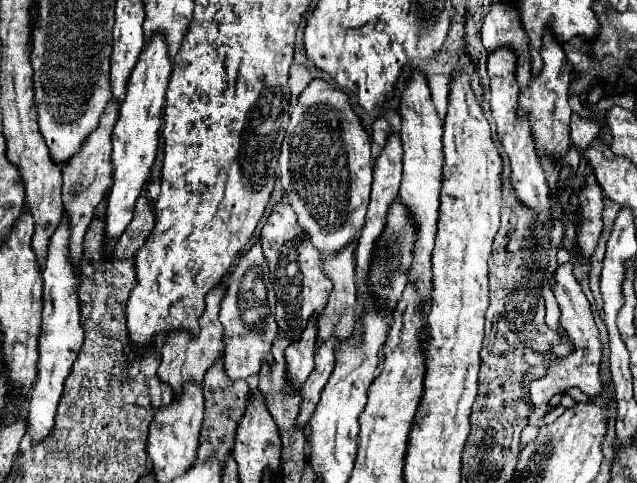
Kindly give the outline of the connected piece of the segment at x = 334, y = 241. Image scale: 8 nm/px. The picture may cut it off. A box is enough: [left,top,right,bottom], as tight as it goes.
[279,80,371,256]

